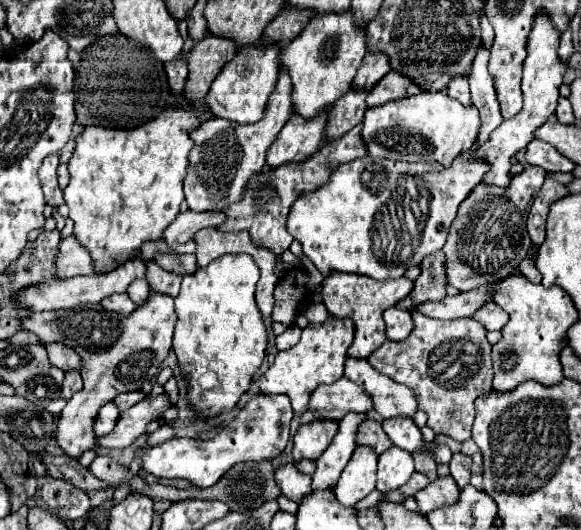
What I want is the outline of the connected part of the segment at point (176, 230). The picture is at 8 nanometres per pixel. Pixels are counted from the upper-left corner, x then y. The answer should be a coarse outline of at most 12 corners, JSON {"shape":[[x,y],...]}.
{"shape":[[221,212],[177,214],[165,228],[169,244],[187,242],[199,228],[217,226]]}

